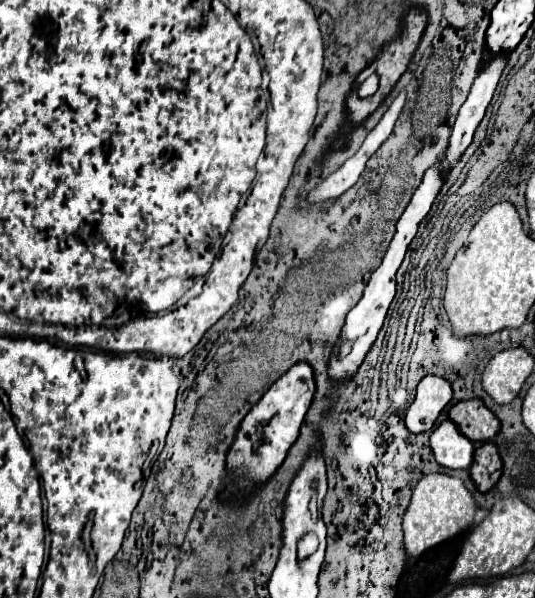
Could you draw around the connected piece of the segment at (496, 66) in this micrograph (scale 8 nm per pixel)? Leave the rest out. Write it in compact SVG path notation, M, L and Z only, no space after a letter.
M502 54L500 58L490 58L478 70L478 76L472 84L468 100L462 104L458 118L456 118L456 124L452 126L450 144L448 144L446 154L442 158L442 164L440 164L440 172L444 176L450 174L450 170L460 162L462 154L470 146L472 136L474 136L480 120L484 118L484 112L494 96L494 90L498 86L498 80L500 80L500 74L502 74L506 62L508 62L508 56Z

